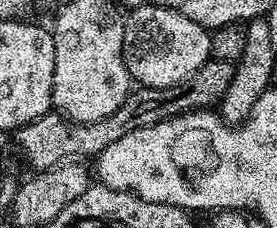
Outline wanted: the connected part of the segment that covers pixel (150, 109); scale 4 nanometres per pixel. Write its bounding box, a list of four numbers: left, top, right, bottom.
[17,59,235,173]

